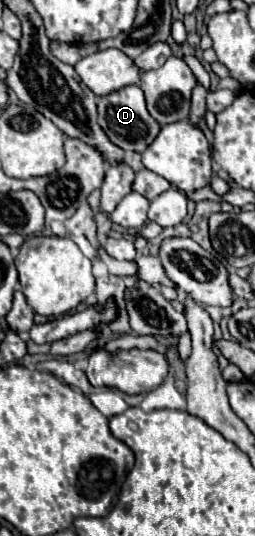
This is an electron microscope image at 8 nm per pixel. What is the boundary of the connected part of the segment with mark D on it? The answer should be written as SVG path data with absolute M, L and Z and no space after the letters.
M124 86L116 92L98 98L98 124L112 144L120 146L124 152L144 152L160 132L158 122L150 118L140 86Z

